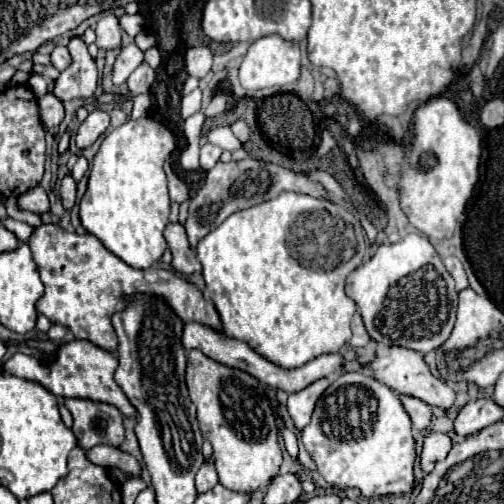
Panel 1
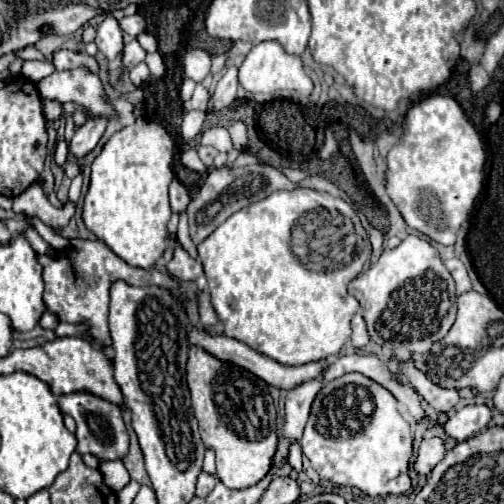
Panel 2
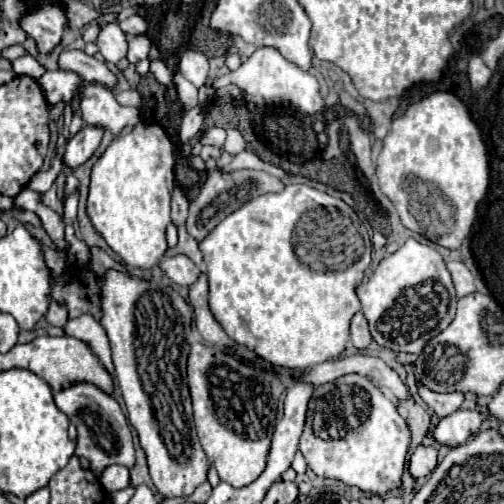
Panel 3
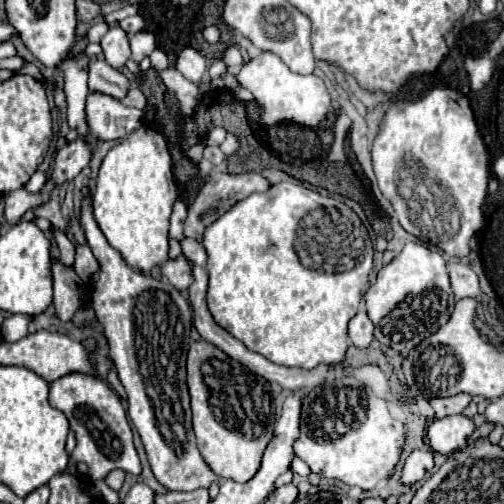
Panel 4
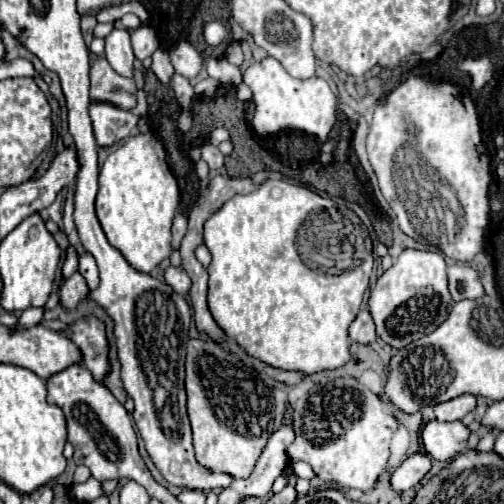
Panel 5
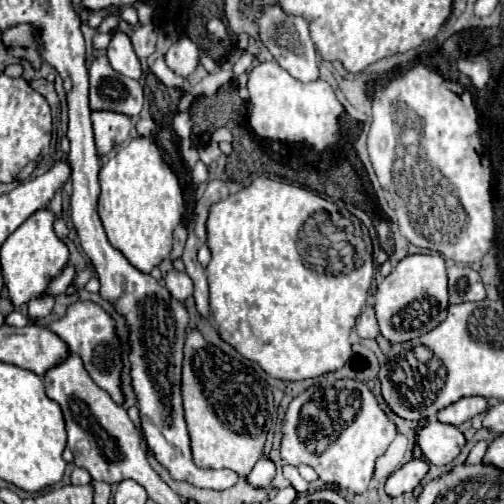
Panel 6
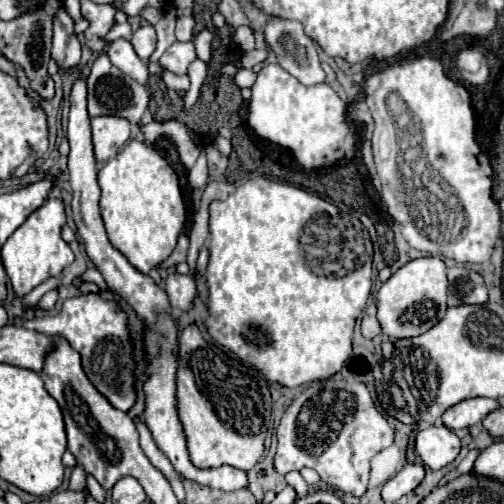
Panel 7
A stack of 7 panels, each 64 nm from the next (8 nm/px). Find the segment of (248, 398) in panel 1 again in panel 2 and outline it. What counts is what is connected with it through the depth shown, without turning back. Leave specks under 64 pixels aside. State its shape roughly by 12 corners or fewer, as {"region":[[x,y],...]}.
{"region":[[196,346],[186,382],[218,480],[258,484],[278,444],[268,384]]}

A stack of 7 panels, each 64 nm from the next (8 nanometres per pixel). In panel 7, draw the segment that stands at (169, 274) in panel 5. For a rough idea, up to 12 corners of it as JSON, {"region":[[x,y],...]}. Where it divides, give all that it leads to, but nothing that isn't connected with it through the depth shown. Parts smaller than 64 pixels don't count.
{"region":[[170,272],[166,292],[170,304],[188,310],[196,296],[192,276]]}

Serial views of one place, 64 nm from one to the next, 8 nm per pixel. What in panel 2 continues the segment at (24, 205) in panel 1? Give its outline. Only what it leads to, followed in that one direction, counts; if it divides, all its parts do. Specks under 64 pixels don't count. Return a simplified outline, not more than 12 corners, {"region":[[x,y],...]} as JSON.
{"region":[[42,186],[14,198],[16,214],[34,214],[60,230],[74,216],[74,202],[54,208]]}

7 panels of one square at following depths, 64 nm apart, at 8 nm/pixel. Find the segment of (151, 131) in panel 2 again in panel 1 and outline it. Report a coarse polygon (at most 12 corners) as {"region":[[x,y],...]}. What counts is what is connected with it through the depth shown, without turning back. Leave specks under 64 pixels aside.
{"region":[[172,132],[106,134],[80,222],[132,268],[166,250]]}

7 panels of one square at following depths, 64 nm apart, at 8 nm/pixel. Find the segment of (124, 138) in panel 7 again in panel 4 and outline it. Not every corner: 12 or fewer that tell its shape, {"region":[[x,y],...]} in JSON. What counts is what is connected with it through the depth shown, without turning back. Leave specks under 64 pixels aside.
{"region":[[90,92],[86,120],[98,140],[118,140],[142,126],[144,112]]}

